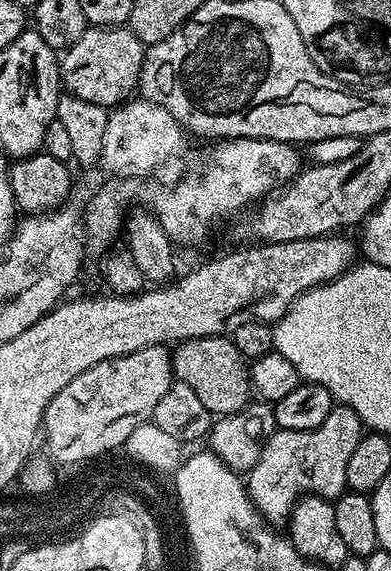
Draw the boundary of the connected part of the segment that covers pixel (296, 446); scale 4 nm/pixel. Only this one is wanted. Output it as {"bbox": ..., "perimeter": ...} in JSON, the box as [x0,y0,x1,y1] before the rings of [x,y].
{"bbox":[246,404,362,526],"perimeter":[[[337,404],[322,419],[320,425],[311,427],[280,427],[264,442],[254,467],[247,470],[246,488],[248,497],[254,507],[264,516],[265,521],[273,526],[283,526],[288,520],[292,508],[302,495],[319,495],[335,499],[346,489],[346,463],[350,460],[350,451],[359,443],[362,436],[362,426],[358,415],[348,405]]]}

